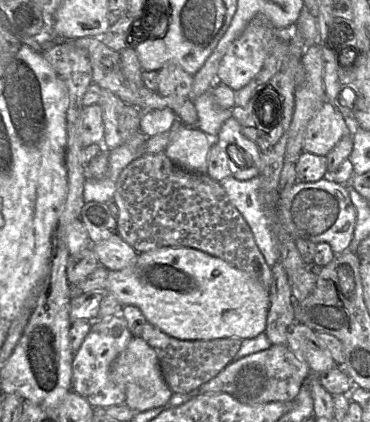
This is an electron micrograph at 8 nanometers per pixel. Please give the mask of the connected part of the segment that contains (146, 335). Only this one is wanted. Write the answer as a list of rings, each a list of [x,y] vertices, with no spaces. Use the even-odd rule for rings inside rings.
[[[147,322],[140,336],[156,353],[165,382],[174,394],[186,394],[215,378],[233,362],[241,347],[239,338],[223,338],[210,341],[179,340],[171,337]]]

